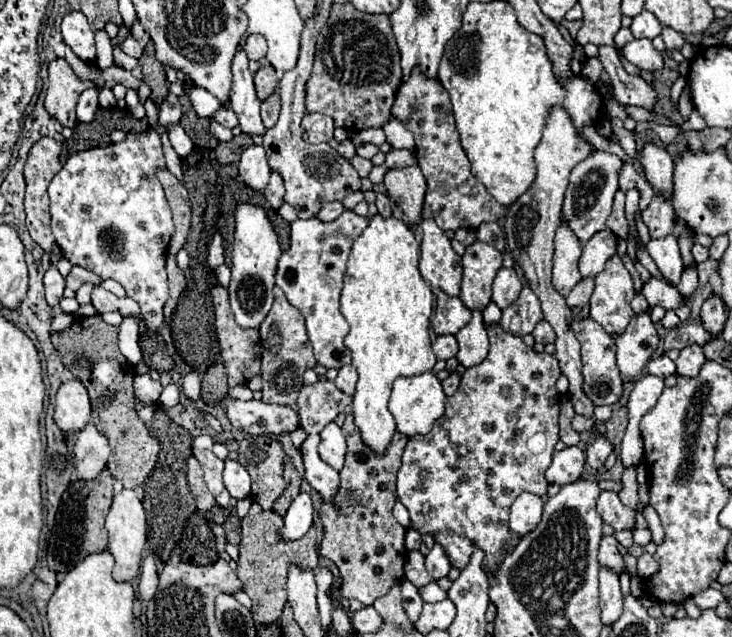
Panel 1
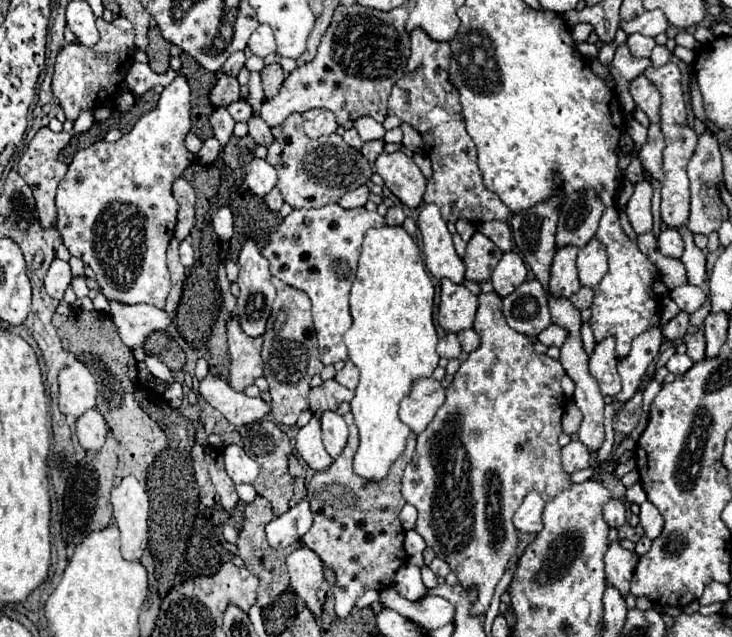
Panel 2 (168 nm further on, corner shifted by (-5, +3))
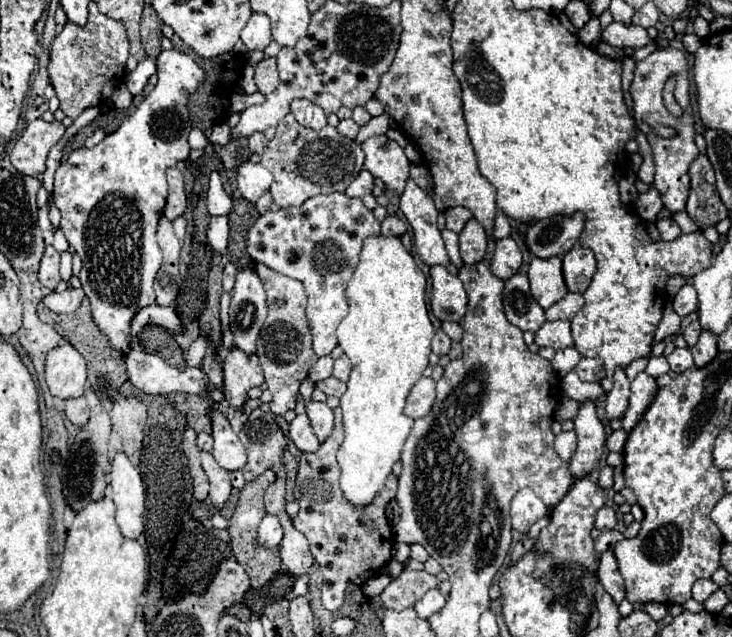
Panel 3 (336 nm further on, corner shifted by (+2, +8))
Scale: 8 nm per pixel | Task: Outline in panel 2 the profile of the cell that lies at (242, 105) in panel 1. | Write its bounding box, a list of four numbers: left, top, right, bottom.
[248,115,274,147]

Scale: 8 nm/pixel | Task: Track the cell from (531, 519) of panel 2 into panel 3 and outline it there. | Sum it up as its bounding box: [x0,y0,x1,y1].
[511,488,547,534]

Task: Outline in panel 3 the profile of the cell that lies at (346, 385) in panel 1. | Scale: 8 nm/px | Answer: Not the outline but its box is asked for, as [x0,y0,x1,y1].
[333,354,351,382]

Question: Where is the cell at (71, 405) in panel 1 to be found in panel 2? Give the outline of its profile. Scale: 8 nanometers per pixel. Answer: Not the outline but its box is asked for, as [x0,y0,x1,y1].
[58,361,96,417]

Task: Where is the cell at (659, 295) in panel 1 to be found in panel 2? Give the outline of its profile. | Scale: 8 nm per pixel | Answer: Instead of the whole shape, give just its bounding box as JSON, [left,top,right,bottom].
[670,285,706,315]

